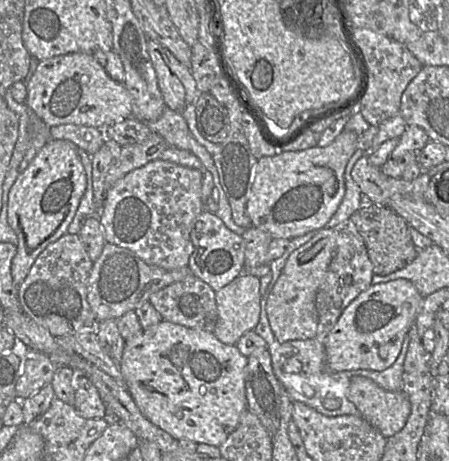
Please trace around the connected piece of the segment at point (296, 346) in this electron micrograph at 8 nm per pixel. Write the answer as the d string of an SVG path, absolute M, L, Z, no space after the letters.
M318 230L311 231L300 237L290 240L290 243L284 252L284 254L271 261L270 273L272 274L272 281L268 286L266 292L261 298L261 314L260 319L254 332L261 336L267 343L267 350L271 355L272 367L276 377L284 386L288 395L295 402L303 403L319 413L329 416L341 416L341 415L355 415L361 416L356 405L350 400L350 384L355 377L366 377L374 381L378 386L387 391L401 391L402 387L402 375L404 370L404 359L407 352L408 338L403 341L400 355L396 359L393 365L385 370L366 370L358 369L352 371L332 371L327 363L324 345L315 338L306 340L290 340L286 342L280 342L275 337L270 328L270 324L266 313L266 303L269 293L271 292L274 284L280 276L290 254L296 249L306 244L311 238L318 232Z

